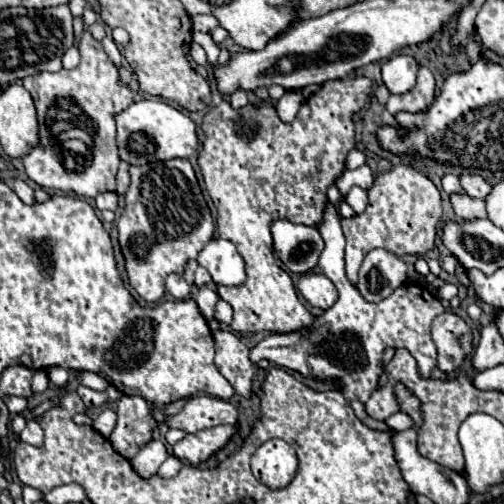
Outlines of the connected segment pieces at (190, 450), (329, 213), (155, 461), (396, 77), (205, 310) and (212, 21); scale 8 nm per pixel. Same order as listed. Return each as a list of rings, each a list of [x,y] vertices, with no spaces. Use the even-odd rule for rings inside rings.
[[[219,425],[211,429],[203,429],[191,435],[185,435],[183,441],[173,445],[173,455],[189,465],[201,465],[209,455],[221,449],[231,435],[235,433],[233,425]]]
[[[327,205],[325,217],[319,223],[319,231],[325,241],[325,249],[319,257],[319,267],[335,283],[339,299],[321,317],[315,317],[315,323],[309,329],[289,335],[267,335],[265,339],[261,339],[251,349],[251,361],[257,364],[260,360],[267,359],[279,367],[299,371],[303,377],[325,381],[339,379],[355,415],[373,429],[389,429],[383,421],[375,421],[365,413],[365,401],[375,391],[381,373],[383,349],[405,347],[417,359],[421,375],[429,377],[437,359],[437,349],[431,339],[431,321],[439,313],[443,313],[445,307],[431,291],[413,283],[395,289],[387,299],[379,303],[365,301],[359,289],[351,285],[351,281],[345,275],[345,235],[341,231],[339,215],[333,205]]]
[[[151,441],[149,445],[145,445],[145,447],[137,453],[137,457],[131,459],[131,463],[133,463],[135,471],[137,471],[143,479],[147,479],[147,477],[151,477],[151,475],[157,473],[157,469],[161,467],[161,463],[163,463],[167,457],[169,457],[167,447],[165,447],[161,441]]]
[[[395,55],[383,65],[383,83],[391,93],[407,93],[415,87],[417,67],[411,55]]]
[[[201,287],[195,293],[195,303],[199,305],[199,309],[201,309],[201,313],[203,313],[203,317],[207,321],[215,319],[215,305],[217,305],[217,301],[219,301],[219,295],[213,289],[209,289],[209,287]]]
[[[195,15],[191,17],[193,23],[193,31],[201,31],[201,33],[211,33],[219,23],[213,15]]]

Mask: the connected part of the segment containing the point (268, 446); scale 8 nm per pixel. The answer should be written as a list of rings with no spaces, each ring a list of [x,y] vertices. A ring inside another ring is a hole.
[[[283,439],[265,441],[251,457],[253,475],[273,489],[285,487],[293,479],[295,469],[297,469],[295,449]]]

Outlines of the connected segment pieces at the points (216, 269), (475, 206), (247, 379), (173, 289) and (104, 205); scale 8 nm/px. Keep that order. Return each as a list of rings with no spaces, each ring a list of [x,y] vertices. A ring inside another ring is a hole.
[[[213,237],[197,259],[219,285],[241,285],[245,281],[243,257],[235,245],[223,237]]]
[[[451,195],[451,203],[453,203],[457,219],[473,221],[473,219],[485,219],[487,217],[485,201],[481,201],[481,199],[473,199],[469,195]]]
[[[225,329],[213,333],[215,339],[215,365],[221,375],[233,385],[235,391],[243,391],[243,397],[251,395],[251,377],[255,373],[249,361],[249,349],[237,335]]]
[[[171,273],[167,277],[167,291],[175,299],[189,299],[191,297],[191,287],[187,285],[187,281],[181,275],[175,275],[175,273]]]
[[[111,191],[101,193],[99,197],[95,197],[95,201],[97,201],[97,209],[99,211],[103,211],[103,209],[117,211],[117,207],[119,207],[119,195],[117,193],[111,193]]]

